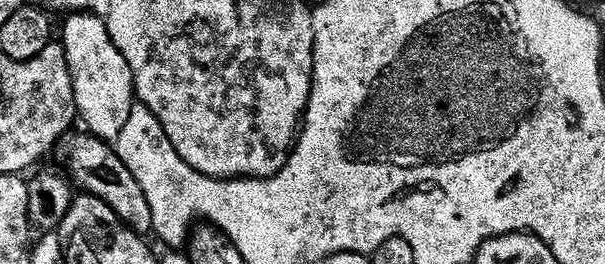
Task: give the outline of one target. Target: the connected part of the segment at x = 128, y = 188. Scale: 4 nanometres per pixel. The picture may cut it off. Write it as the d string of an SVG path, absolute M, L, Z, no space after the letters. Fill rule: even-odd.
M92 135L84 136L70 136L64 142L65 153L69 156L67 173L72 184L88 196L98 197L103 203L107 203L115 211L117 218L125 222L134 233L152 234L151 203L147 203L147 195L143 195L143 187L135 183L135 175L131 175L131 171L123 167L123 159L119 159L116 152L106 142Z

